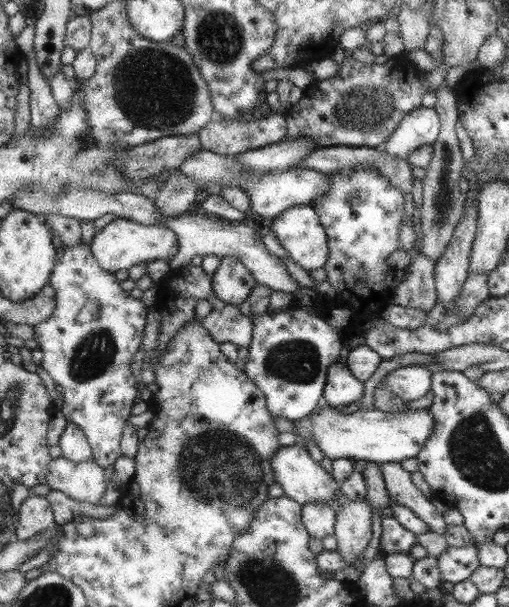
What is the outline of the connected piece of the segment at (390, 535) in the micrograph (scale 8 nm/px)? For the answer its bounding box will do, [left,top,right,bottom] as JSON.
[380,516,418,554]

